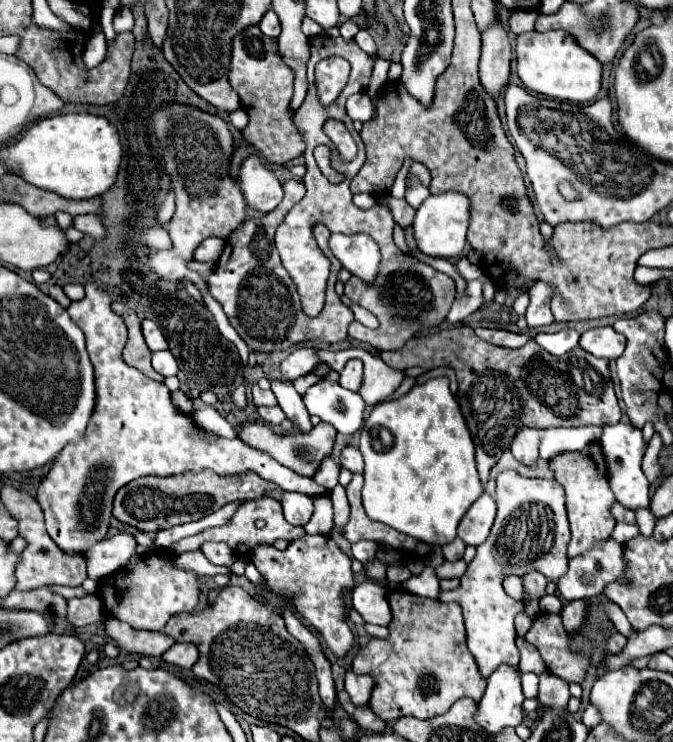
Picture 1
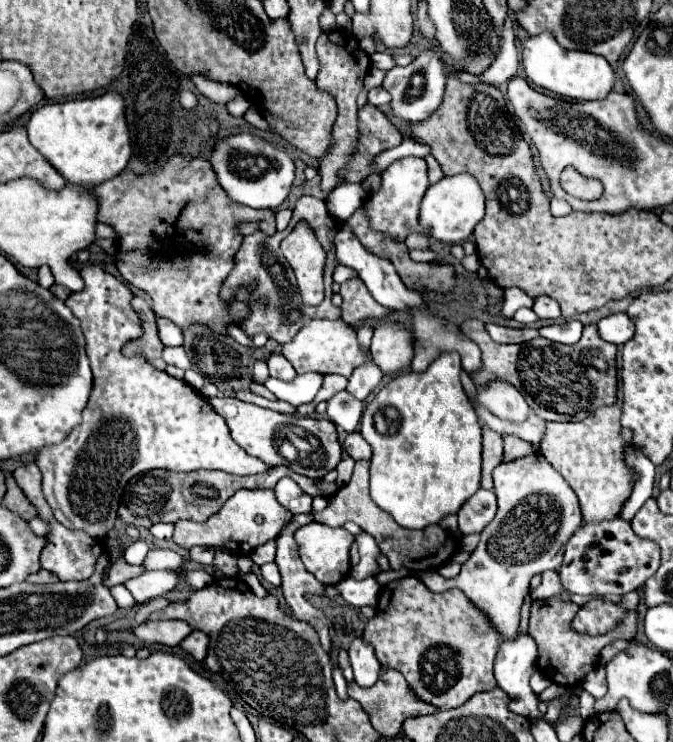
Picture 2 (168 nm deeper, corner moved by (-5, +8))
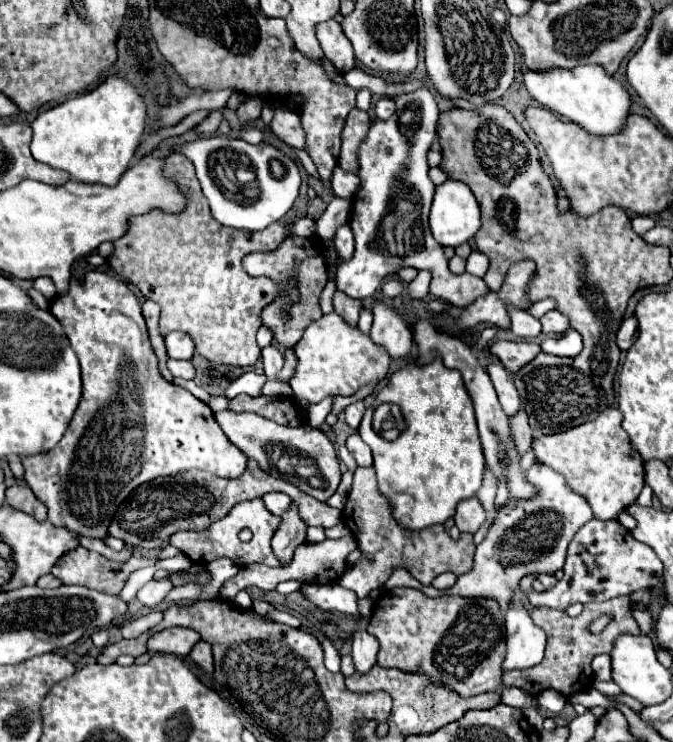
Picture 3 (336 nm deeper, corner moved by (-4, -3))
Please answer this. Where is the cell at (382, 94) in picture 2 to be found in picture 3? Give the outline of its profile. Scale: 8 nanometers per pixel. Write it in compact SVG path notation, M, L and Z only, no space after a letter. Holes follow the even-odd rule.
M381 97L381 99L375 103L375 115L377 115L379 119L389 119L393 113L395 113L395 101L393 101L393 99Z

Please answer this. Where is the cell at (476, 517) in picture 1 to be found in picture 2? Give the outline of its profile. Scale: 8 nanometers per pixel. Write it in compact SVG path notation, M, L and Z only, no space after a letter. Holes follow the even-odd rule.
M480 488L464 506L458 510L458 526L462 534L480 534L496 514L496 494Z

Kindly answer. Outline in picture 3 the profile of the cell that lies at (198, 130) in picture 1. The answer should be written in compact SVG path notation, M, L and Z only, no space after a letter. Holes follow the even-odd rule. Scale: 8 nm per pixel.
M303 217L303 219L299 219L299 221L295 221L293 225L291 225L295 231L295 235L297 237L307 237L307 235L317 235L317 227L315 227L315 221L313 219L309 219L309 217Z

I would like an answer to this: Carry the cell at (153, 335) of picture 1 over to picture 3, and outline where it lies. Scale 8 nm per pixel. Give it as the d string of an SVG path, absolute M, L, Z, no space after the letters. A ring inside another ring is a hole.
M173 331L165 337L167 353L171 359L191 359L195 353L195 343L187 333Z

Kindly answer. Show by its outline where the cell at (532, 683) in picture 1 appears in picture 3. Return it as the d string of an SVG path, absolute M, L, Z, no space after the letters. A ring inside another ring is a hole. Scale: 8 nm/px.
M547 689L547 691L543 691L543 693L537 697L537 701L539 701L539 705L541 705L545 711L549 711L549 713L553 713L553 715L559 715L559 713L563 711L565 703L567 703L567 697L565 697L565 695L559 695L557 691Z

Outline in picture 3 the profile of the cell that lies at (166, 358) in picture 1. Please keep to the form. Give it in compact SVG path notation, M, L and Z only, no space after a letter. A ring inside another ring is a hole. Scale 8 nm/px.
M169 359L167 361L169 371L173 373L173 377L183 377L183 379L193 379L195 377L195 369L191 361L177 361L177 359Z

